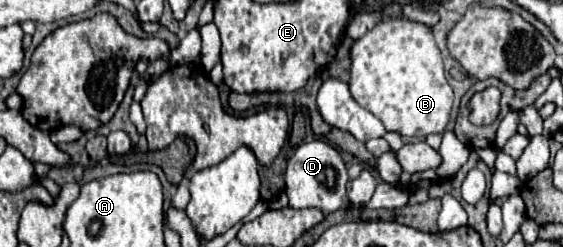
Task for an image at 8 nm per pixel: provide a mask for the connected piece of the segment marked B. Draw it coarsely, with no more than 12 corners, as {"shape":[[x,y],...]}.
{"shape":[[376,23],[350,93],[388,131],[442,133],[454,101],[430,27]]}

